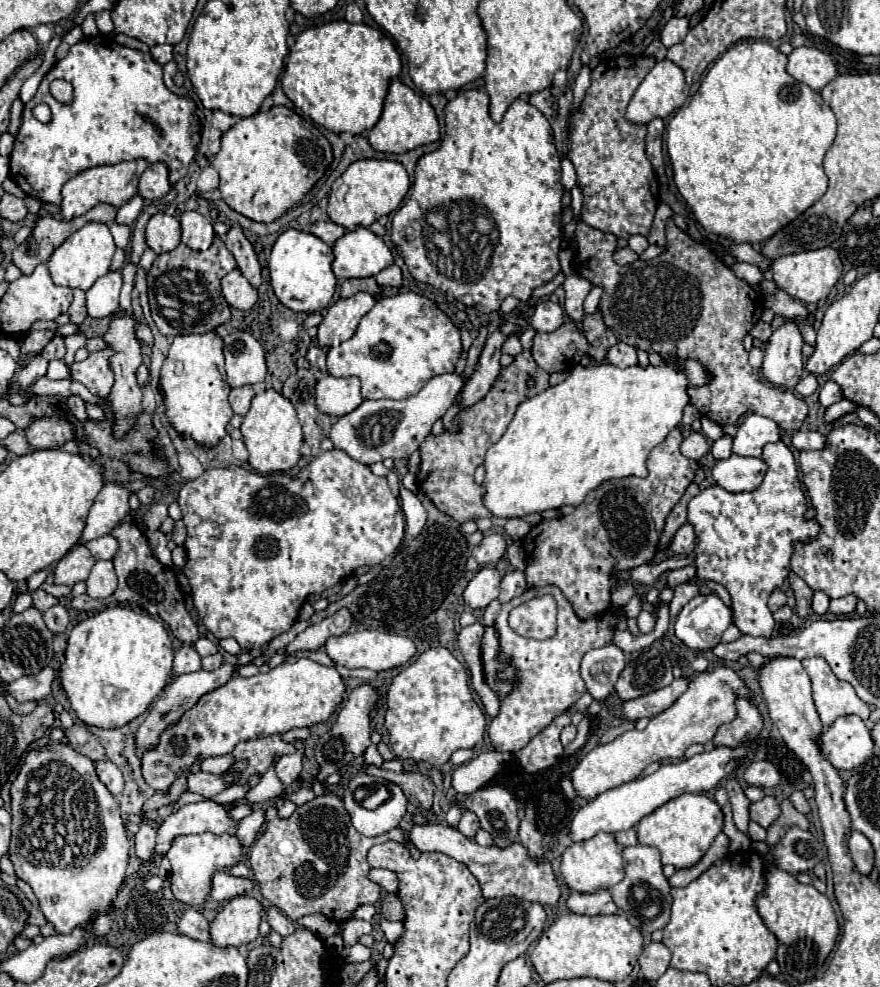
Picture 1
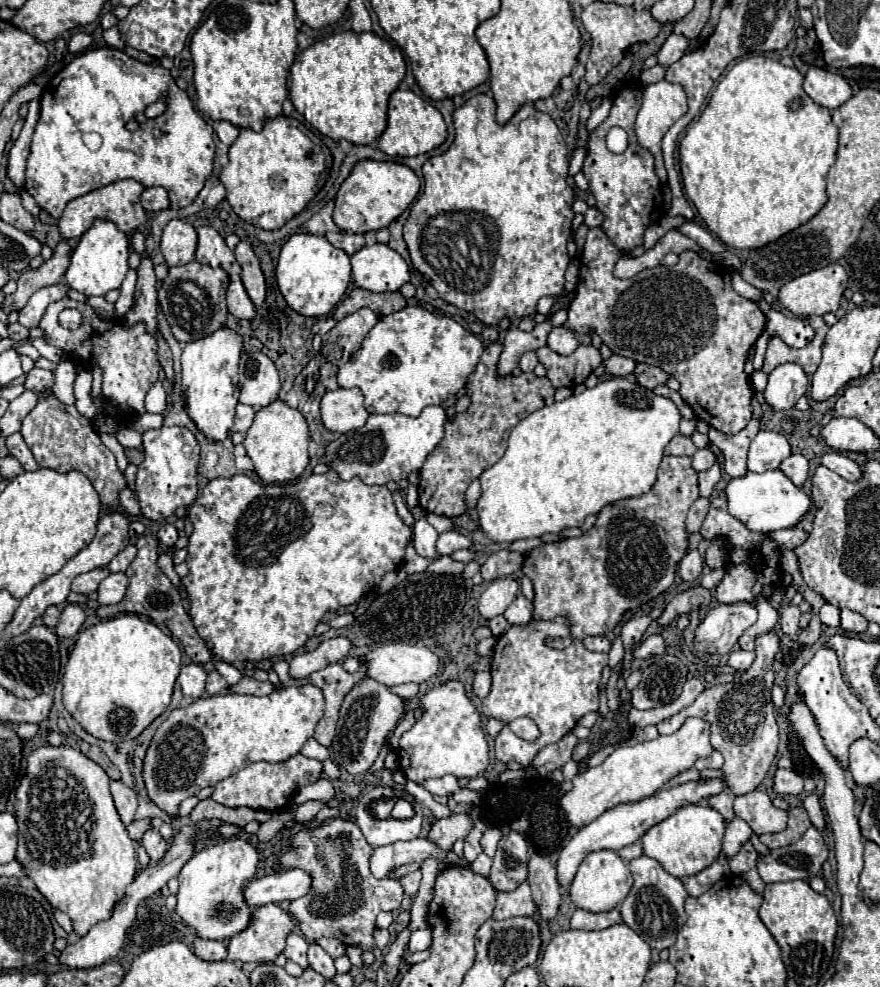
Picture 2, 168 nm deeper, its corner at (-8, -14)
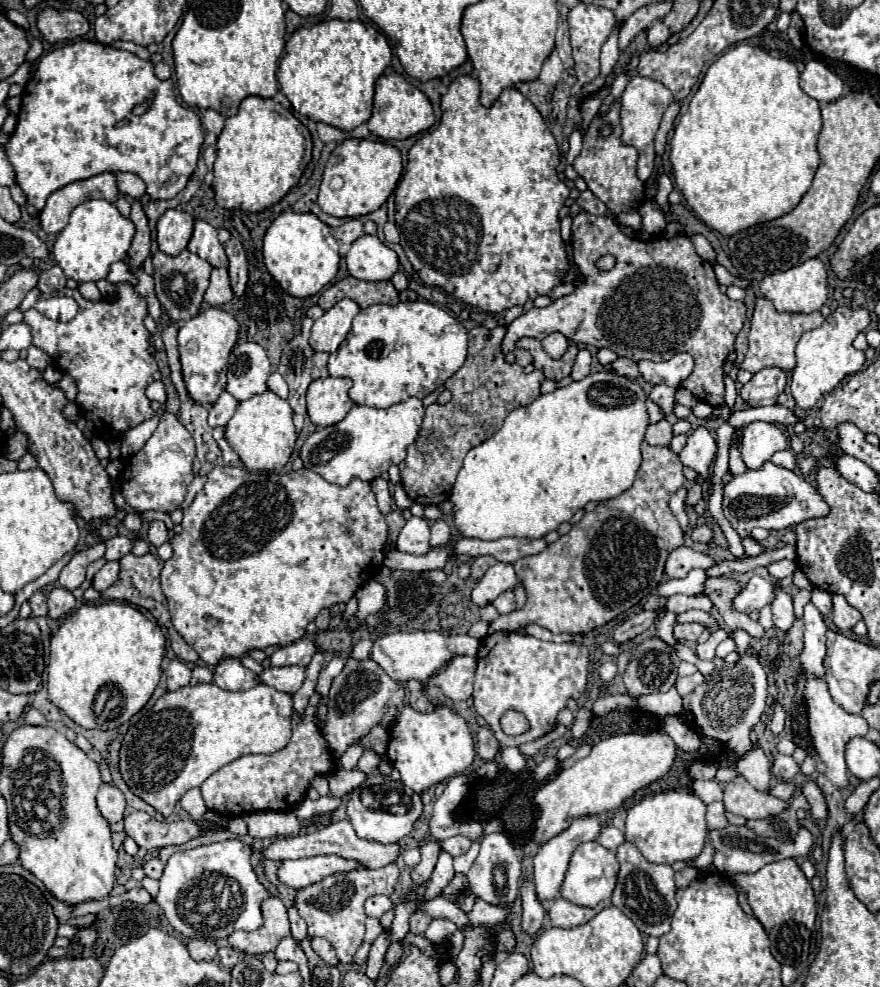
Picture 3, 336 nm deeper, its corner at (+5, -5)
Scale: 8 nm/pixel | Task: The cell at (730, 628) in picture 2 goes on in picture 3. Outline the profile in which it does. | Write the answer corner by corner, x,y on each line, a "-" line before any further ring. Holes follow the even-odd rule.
752,576
744,590
736,596
736,610
750,614
752,610
760,610
776,598
774,594
774,580
772,578
762,578
762,576

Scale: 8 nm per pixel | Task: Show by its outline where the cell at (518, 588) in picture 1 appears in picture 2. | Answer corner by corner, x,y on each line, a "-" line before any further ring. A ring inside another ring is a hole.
519,593
503,615
511,625
523,625
533,617
533,603

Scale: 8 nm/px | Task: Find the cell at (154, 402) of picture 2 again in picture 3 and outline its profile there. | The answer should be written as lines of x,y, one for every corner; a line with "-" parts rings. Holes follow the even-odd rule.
162,382
150,384
148,390
146,390
146,396
148,396
150,400
158,400
160,404
164,404
164,402
166,402
166,388
164,388
164,384
162,384

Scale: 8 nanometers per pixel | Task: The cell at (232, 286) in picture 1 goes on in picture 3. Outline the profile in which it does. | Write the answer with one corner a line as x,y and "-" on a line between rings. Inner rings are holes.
212,268
212,276
210,276
210,286
204,292
204,300
210,306
224,306
234,298
234,292
230,288
230,280
228,280
228,270
226,268

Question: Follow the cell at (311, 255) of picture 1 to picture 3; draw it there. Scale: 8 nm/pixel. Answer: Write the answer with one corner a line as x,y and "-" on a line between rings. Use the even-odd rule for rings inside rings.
286,210
274,218
264,236
264,264
274,280
292,296
306,298
318,294
338,272
338,242
332,236
328,224
310,212
292,212

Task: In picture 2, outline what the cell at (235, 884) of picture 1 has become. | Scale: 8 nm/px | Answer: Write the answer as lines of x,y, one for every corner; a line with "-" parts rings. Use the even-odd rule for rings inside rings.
289,869
249,881
243,889
243,895
249,907
261,907
267,903
299,899
305,895
305,891
309,891
309,875
301,869

